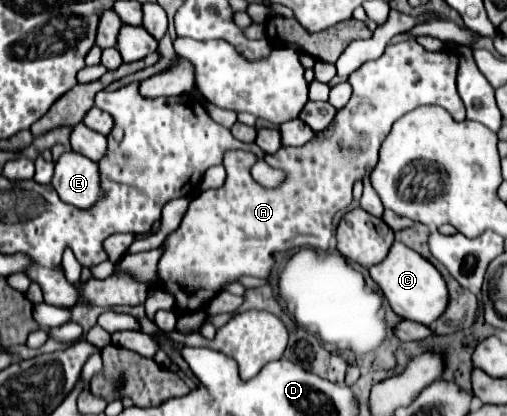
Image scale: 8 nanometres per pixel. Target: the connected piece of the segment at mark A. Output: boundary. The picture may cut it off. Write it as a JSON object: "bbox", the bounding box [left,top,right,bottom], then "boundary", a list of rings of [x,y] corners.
{"bbox":[77,38,465,314],"boundary":[[[415,38],[397,42],[397,44],[389,44],[381,58],[365,62],[357,72],[353,72],[349,76],[349,84],[353,86],[353,96],[351,96],[349,104],[337,112],[337,118],[333,120],[333,124],[327,130],[315,134],[315,138],[301,148],[281,148],[275,154],[265,154],[265,160],[269,166],[281,168],[289,174],[287,180],[279,188],[269,190],[269,188],[255,184],[249,170],[257,162],[257,156],[243,152],[243,150],[227,152],[225,160],[223,160],[223,166],[227,170],[225,184],[217,190],[205,190],[195,200],[191,200],[189,210],[181,220],[181,226],[173,234],[169,234],[165,240],[167,250],[163,252],[163,256],[157,264],[157,278],[151,284],[137,282],[131,274],[119,272],[105,280],[91,278],[85,284],[77,284],[79,296],[83,296],[85,302],[89,302],[93,306],[103,306],[103,308],[141,306],[141,304],[145,304],[147,294],[153,288],[163,288],[165,292],[169,292],[173,296],[175,310],[179,314],[197,312],[201,308],[207,308],[207,304],[217,294],[221,294],[229,284],[239,282],[241,276],[269,278],[271,270],[275,266],[275,254],[285,254],[285,252],[289,252],[293,248],[301,248],[301,246],[315,248],[315,250],[327,250],[329,242],[335,234],[333,216],[351,204],[353,182],[357,178],[363,178],[365,174],[369,174],[375,168],[381,142],[391,132],[393,122],[397,122],[401,116],[405,116],[413,108],[429,106],[429,104],[445,108],[457,122],[465,120],[465,106],[463,106],[463,102],[457,94],[457,86],[455,86],[457,66],[459,66],[459,60],[457,60],[457,54],[453,48],[445,48],[441,52],[429,52],[421,44],[417,44]]]}

